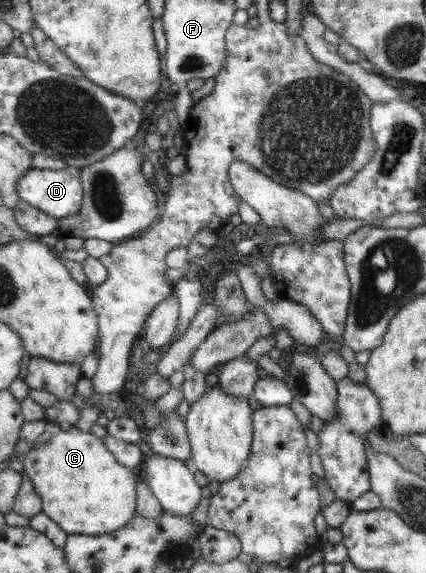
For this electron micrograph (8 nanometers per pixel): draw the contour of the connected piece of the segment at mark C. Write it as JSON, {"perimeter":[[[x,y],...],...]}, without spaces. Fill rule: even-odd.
{"perimeter":[[[71,427],[52,436],[46,443],[29,450],[19,462],[18,467],[34,484],[42,498],[43,513],[48,514],[68,534],[102,535],[115,532],[132,520],[138,510],[138,482],[141,472],[130,469],[117,460],[116,454],[109,450],[104,439],[95,434],[81,432]]]}

